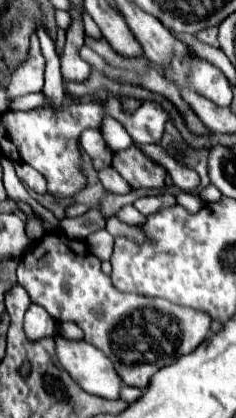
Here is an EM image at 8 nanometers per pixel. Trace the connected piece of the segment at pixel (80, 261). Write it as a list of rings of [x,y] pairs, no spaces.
[[[61,231],[47,233],[33,245],[33,251],[17,267],[17,279],[29,293],[31,303],[45,307],[59,323],[73,321],[81,327],[85,341],[99,347],[115,363],[125,385],[145,389],[159,369],[193,351],[211,331],[211,317],[203,311],[181,307],[167,299],[117,291],[87,245],[69,239]]]

